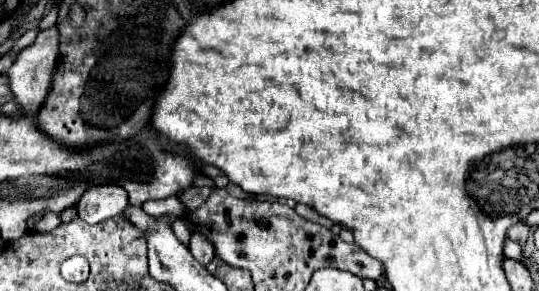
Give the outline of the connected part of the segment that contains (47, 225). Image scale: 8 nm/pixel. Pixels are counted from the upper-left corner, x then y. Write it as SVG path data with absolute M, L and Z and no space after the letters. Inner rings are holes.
M49 212L49 214L43 214L43 218L37 220L37 222L31 226L31 230L33 230L33 232L51 232L51 230L55 230L59 224L61 224L59 216Z

